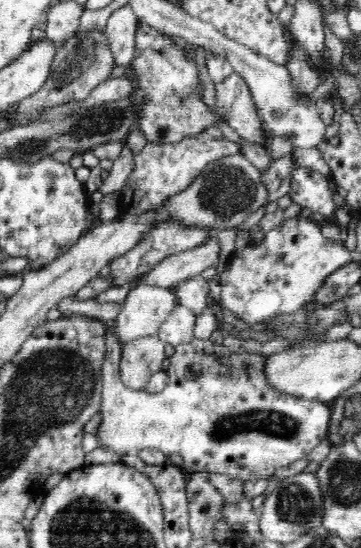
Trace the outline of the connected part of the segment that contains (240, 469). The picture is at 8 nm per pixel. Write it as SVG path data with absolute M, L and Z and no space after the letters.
M115 320L106 321L105 324L107 327L105 341L106 355L102 366L105 388L102 389L102 405L99 410L101 421L100 425L98 425L98 433L96 433L96 438L98 438L100 442L99 445L104 449L109 449L110 451L114 451L114 453L118 453L118 455L124 456L139 454L139 451L144 449L148 449L151 452L157 450L167 457L169 455L180 455L183 459L181 467L184 469L194 470L196 472L206 471L210 474L224 474L230 479L262 480L266 479L268 476L272 477L276 469L294 463L294 461L298 461L298 459L302 459L304 456L306 457L308 453L329 436L331 403L306 400L304 398L293 397L293 395L286 394L285 391L279 391L277 388L273 387L271 381L269 381L269 373L267 373L268 357L247 352L241 354L239 351L230 352L227 349L223 349L222 346L213 344L210 340L201 340L193 337L192 341L175 346L175 353L169 357L171 363L167 370L170 384L166 385L161 393L138 392L129 389L122 384L120 378L119 364L121 363L122 357L122 345L119 343L119 339L113 335L113 331L111 331L115 324Z

